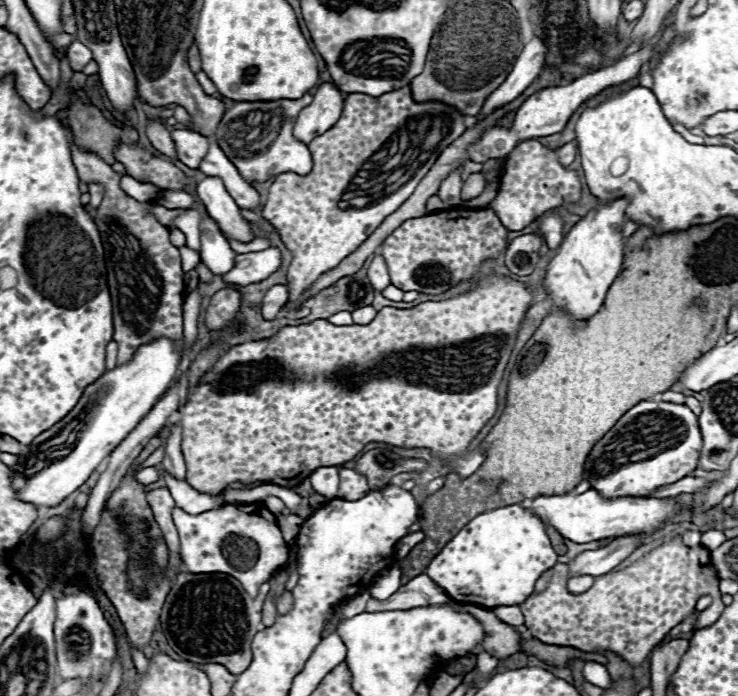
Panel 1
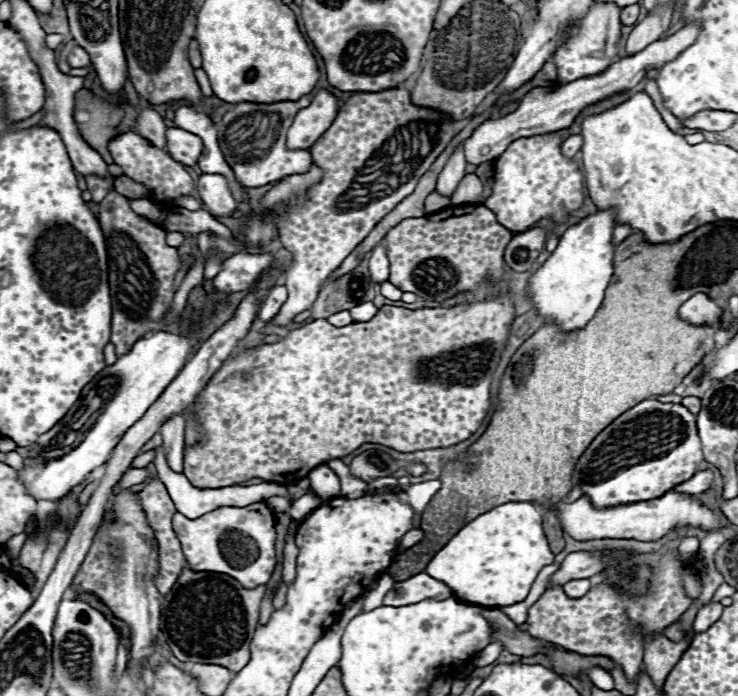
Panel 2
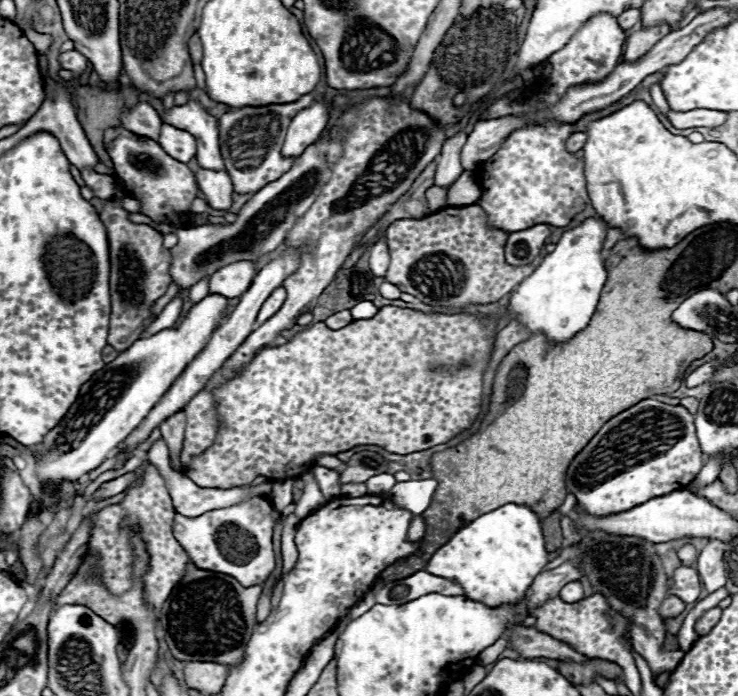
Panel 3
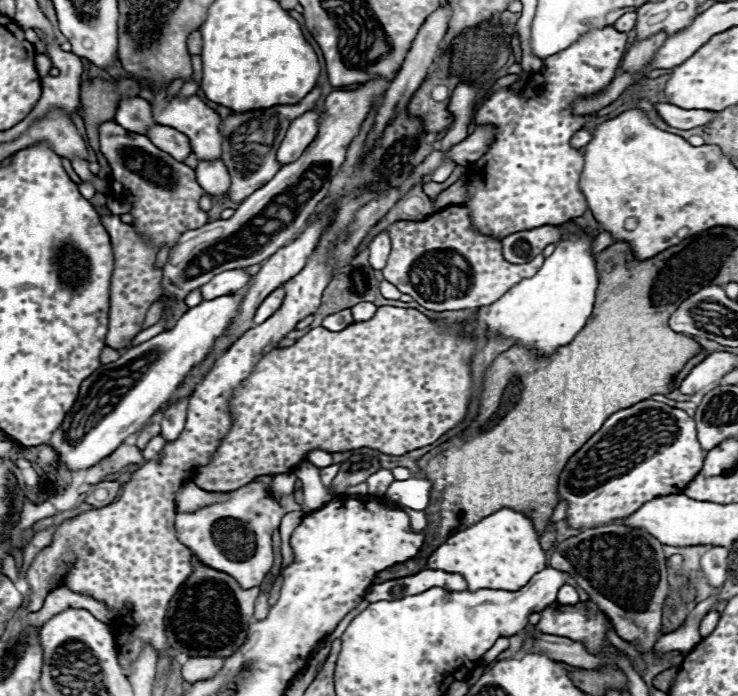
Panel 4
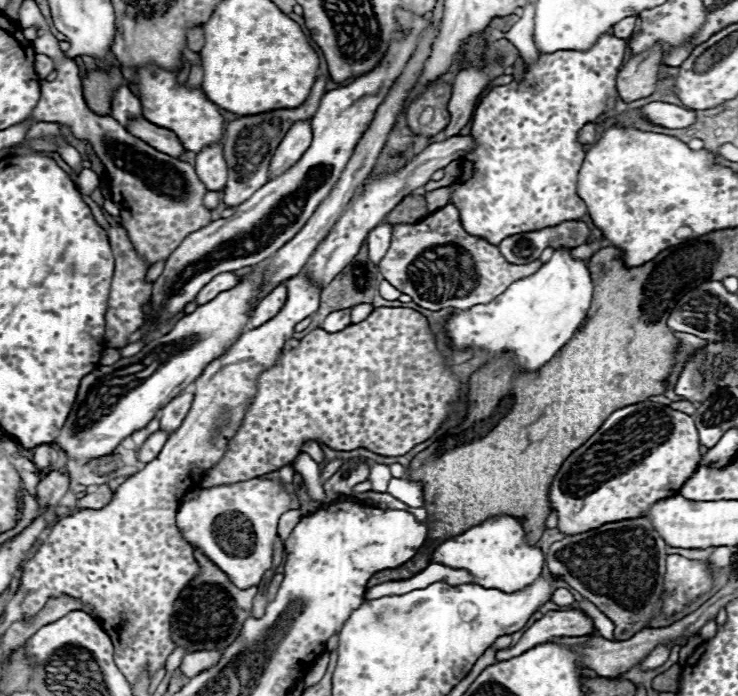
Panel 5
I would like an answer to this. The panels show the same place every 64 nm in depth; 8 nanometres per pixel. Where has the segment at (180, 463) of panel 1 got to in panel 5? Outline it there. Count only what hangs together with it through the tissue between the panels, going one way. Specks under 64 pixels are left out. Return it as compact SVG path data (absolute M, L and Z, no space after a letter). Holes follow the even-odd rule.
M186 388L168 406L162 408L162 412L160 412L162 430L172 434L180 426L180 422L184 420L186 412L190 410L190 404L192 404L192 388Z

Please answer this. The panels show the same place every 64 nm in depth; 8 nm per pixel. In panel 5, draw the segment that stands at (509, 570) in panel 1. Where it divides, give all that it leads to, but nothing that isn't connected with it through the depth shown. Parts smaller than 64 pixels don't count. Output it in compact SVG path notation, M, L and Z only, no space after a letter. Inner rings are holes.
M498 516L440 544L432 556L432 562L452 568L464 568L472 572L474 584L512 594L524 590L540 576L544 566L544 554L540 552L540 548L524 542L524 528L518 518Z

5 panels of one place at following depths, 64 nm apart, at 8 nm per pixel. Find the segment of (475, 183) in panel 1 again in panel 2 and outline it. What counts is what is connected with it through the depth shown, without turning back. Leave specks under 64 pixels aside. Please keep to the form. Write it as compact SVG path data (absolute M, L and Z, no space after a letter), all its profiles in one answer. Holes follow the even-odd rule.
M466 174L452 194L452 206L474 204L482 194L482 182L476 174Z

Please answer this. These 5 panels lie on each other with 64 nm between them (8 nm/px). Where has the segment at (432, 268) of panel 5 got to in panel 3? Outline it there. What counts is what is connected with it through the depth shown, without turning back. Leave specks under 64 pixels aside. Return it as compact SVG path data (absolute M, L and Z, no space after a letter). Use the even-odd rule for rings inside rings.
M476 204L448 206L422 220L396 220L386 230L390 266L384 278L430 306L492 304L512 292L542 262L538 256L528 266L510 266L504 260L506 238L506 232L486 226L486 214Z

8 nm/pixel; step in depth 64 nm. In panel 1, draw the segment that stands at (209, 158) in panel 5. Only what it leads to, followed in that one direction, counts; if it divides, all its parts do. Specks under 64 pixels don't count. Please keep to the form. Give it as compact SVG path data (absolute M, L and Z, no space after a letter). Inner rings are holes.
M206 176L198 182L198 198L206 206L208 214L220 224L220 228L238 242L250 242L254 238L250 222L240 216L240 208L226 192L222 178Z

